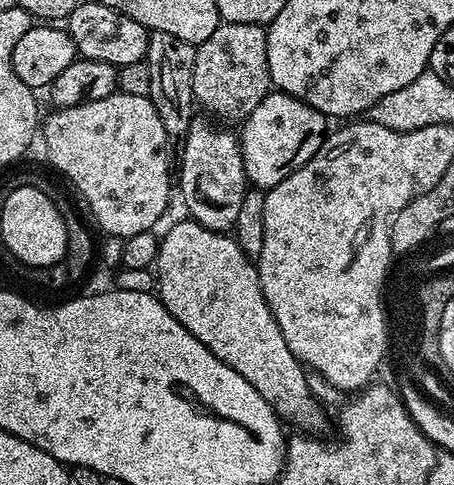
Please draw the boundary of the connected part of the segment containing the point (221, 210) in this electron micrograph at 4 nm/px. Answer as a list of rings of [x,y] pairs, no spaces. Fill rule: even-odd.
[[[192,119],[187,135],[182,137],[183,169],[177,172],[177,188],[183,191],[183,200],[187,203],[186,215],[190,219],[214,232],[230,233],[249,189],[243,165],[243,146],[236,133],[234,136],[218,128],[218,123],[207,120]]]

